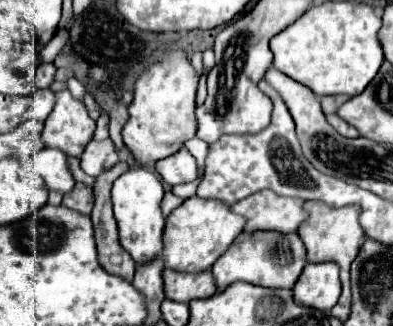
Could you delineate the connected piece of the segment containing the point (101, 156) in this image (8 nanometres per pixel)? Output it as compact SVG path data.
M111 138L101 140L101 142L91 140L81 156L81 170L89 176L99 176L101 172L109 170L117 162L119 162L119 158L117 158Z

